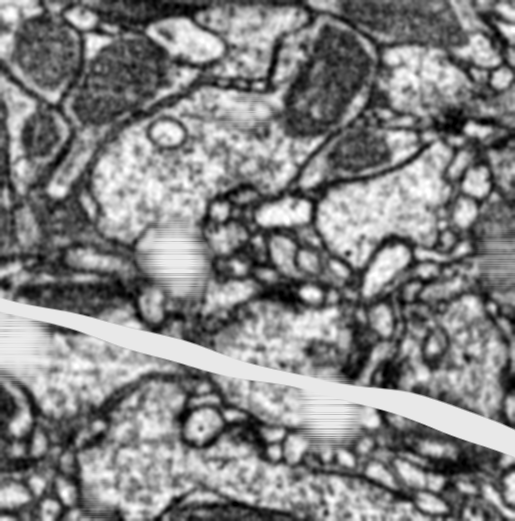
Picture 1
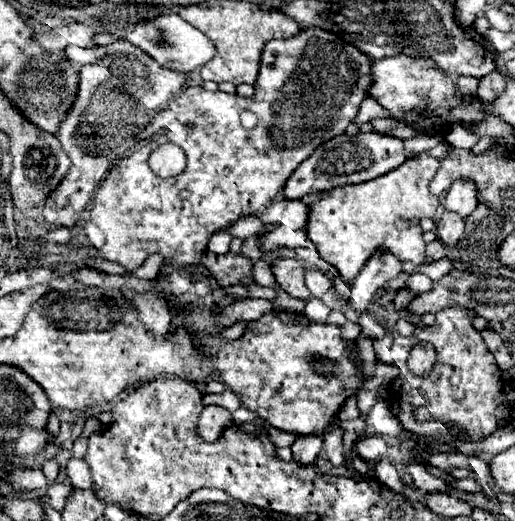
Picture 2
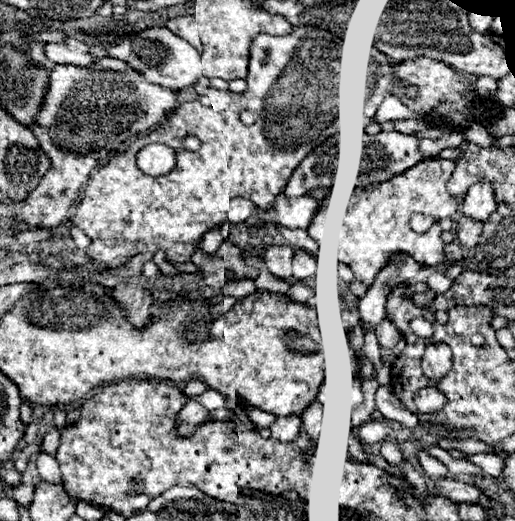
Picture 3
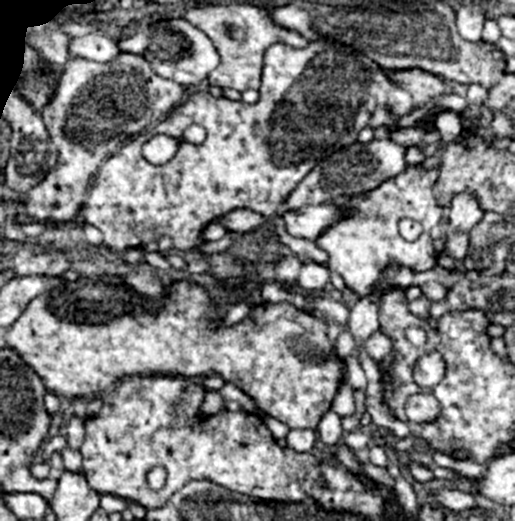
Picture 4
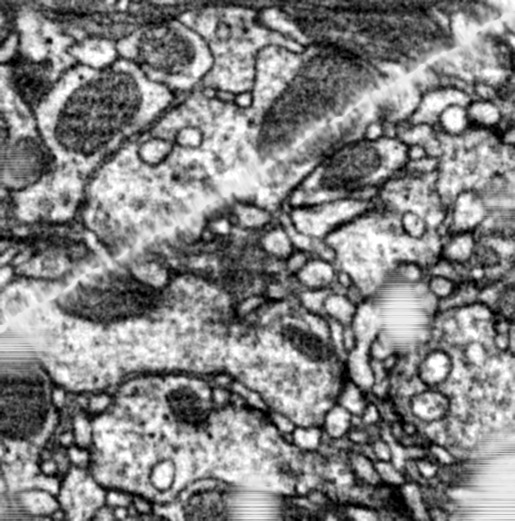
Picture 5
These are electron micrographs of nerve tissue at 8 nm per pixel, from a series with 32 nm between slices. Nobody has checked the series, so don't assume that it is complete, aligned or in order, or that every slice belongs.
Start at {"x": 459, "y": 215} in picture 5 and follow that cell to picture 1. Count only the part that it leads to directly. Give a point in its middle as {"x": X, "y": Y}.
{"x": 476, "y": 183}

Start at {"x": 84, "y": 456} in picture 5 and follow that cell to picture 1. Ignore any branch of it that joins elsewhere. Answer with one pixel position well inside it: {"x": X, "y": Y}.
{"x": 68, "y": 494}

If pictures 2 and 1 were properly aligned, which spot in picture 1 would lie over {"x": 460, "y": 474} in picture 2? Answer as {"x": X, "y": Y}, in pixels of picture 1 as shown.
{"x": 451, "y": 475}

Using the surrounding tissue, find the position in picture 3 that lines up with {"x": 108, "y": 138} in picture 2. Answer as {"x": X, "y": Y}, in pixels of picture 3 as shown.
{"x": 90, "y": 138}

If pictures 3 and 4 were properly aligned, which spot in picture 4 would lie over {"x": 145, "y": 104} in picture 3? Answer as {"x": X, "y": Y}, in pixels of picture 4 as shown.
{"x": 157, "y": 97}

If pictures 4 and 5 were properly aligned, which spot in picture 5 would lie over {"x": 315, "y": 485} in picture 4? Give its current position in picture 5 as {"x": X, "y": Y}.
{"x": 320, "y": 482}

